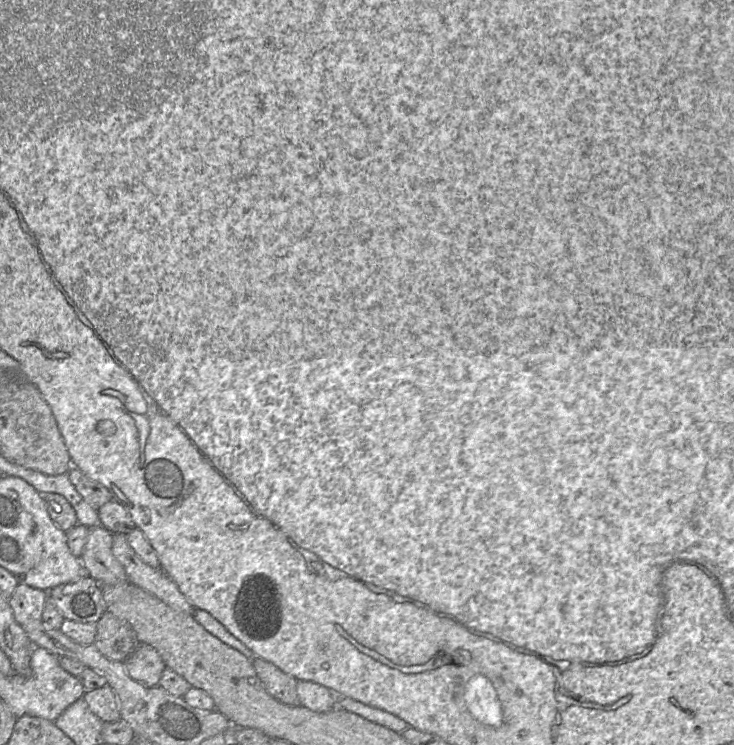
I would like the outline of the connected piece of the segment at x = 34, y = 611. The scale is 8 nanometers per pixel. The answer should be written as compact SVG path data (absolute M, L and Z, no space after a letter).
M23 583L18 584L12 596L8 599L17 623L23 626L31 621L42 620L47 592Z

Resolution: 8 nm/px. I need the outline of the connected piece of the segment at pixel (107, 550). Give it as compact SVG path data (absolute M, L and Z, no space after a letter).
M102 526L89 527L82 563L90 577L101 585L119 585L128 582L124 567L112 551L113 533Z

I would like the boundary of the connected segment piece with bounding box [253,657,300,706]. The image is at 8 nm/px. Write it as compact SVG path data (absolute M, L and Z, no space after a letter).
M259 657L255 659L253 665L258 678L273 698L285 705L300 705L296 678Z

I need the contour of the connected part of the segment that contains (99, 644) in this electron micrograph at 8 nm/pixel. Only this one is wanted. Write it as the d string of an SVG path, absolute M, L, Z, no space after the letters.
M105 611L96 623L93 645L106 658L124 662L140 643L134 629L127 621Z

